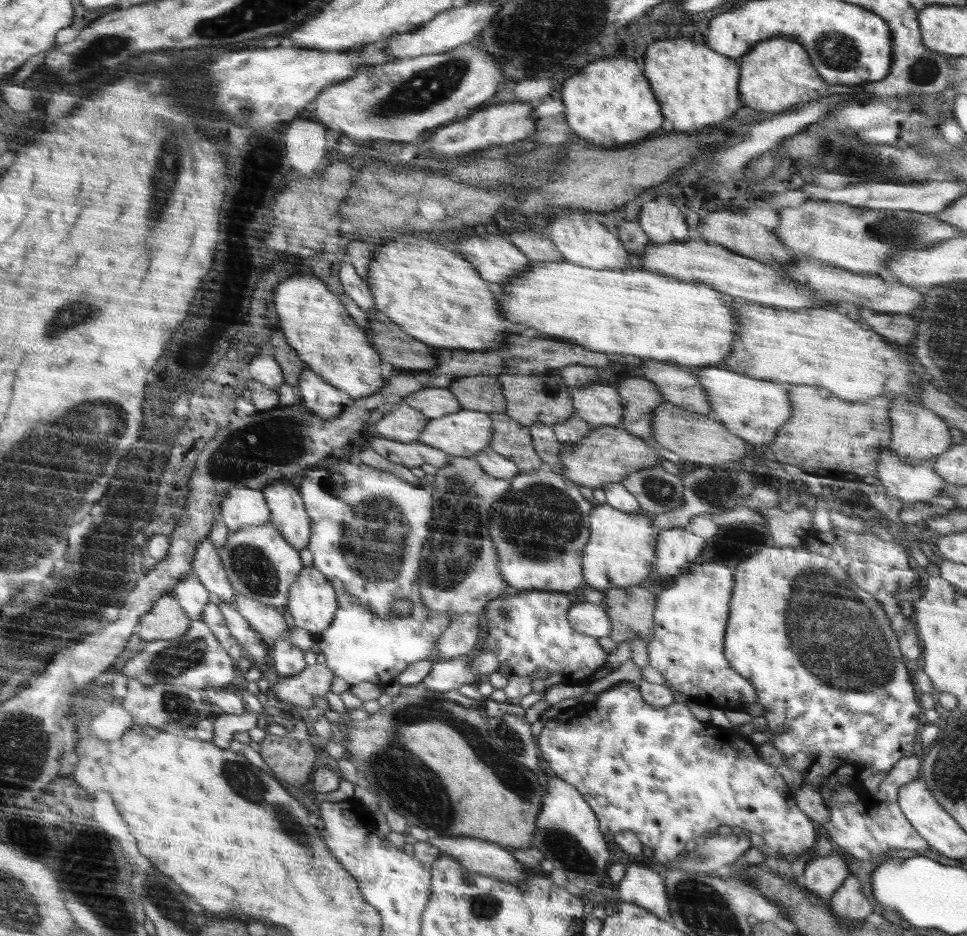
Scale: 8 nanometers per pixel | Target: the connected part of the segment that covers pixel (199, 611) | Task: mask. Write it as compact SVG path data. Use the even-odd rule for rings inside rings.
M194 574L184 576L172 595L178 600L179 606L184 613L195 621L200 621L204 613L204 608L210 602L209 590L200 582L200 579Z

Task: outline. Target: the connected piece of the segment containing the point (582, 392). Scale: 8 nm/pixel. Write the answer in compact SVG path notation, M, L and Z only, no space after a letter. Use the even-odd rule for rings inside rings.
M592 384L570 388L575 414L593 427L620 427L622 422L622 401L620 393L609 385Z

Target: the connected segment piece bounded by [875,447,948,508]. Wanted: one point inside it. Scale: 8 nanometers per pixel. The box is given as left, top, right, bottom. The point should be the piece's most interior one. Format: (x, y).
(914, 483)

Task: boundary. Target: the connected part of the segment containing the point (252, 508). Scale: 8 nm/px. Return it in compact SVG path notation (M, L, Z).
M236 488L236 490L230 490L226 496L228 498L220 504L219 520L224 522L228 530L230 529L230 533L241 530L246 526L261 526L271 523L270 509L261 489Z

